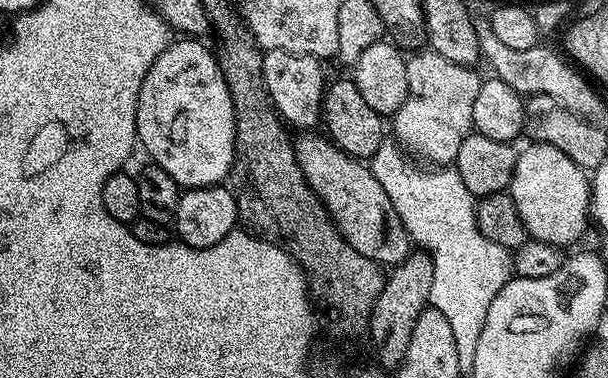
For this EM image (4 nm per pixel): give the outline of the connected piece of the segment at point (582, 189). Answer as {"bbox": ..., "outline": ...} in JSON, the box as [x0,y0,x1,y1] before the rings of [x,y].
{"bbox":[509,144,592,247],"outline":[[[528,144],[528,149],[515,158],[515,170],[509,190],[517,215],[525,223],[528,238],[550,245],[568,247],[587,229],[592,216],[591,181],[588,174],[557,147]]]}

